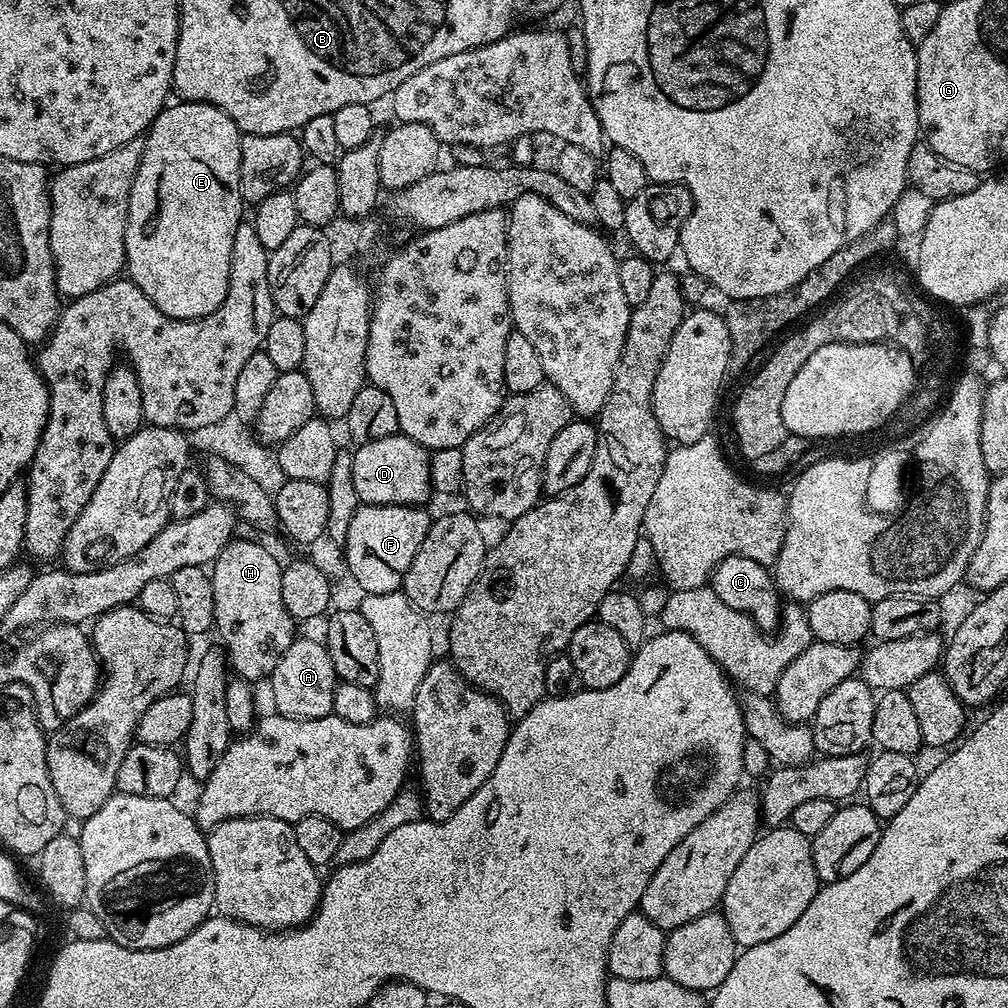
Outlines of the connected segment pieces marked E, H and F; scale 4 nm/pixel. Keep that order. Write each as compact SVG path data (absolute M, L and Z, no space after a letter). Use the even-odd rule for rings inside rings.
M190 100L169 103L157 114L143 137L144 153L142 154L142 162L138 166L138 174L134 178L130 190L128 217L126 218L126 234L124 235L126 276L127 279L134 281L138 290L142 290L142 294L146 294L146 298L150 298L150 302L154 302L154 306L158 306L158 310L162 310L162 314L166 314L170 318L197 320L206 314L214 314L214 310L218 310L218 306L222 306L222 302L226 298L228 279L230 278L230 258L234 250L234 230L238 230L238 226L242 222L242 216L240 216L240 208L242 209L240 199L241 135L236 123L225 112L218 110L213 104L199 104Z
M233 538L228 541L228 545L222 549L216 556L216 559L212 561L210 565L210 575L212 577L212 585L214 586L214 614L216 615L216 623L214 625L215 631L220 631L219 643L226 651L230 668L233 673L239 679L249 682L257 682L263 678L271 677L274 666L278 666L278 658L282 658L282 654L286 654L286 650L292 645L293 640L297 639L298 628L297 621L292 619L292 616L286 610L286 606L282 602L282 574L280 573L282 564L281 561L276 561L276 556L268 548L263 548L256 540L239 540L239 538Z
M365 504L350 518L350 530L342 545L348 572L364 594L386 594L401 591L404 575L422 546L422 538L430 530L434 519L427 507L414 504Z

